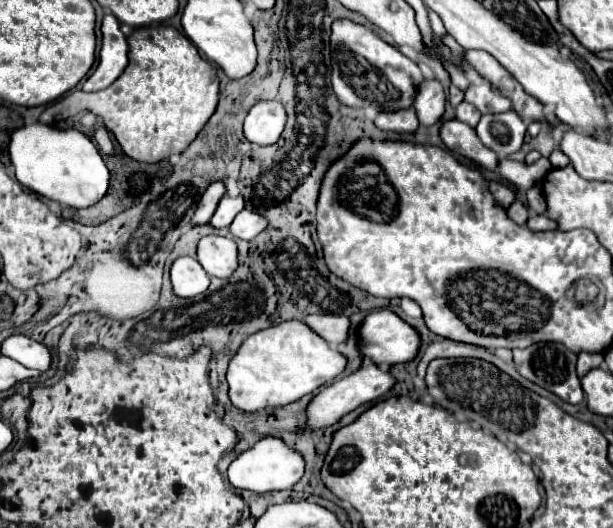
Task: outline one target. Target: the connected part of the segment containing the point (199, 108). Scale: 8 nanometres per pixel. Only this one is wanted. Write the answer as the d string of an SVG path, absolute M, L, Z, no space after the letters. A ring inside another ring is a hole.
M173 26L135 28L127 42L129 66L113 86L99 92L71 90L53 102L39 122L51 126L79 112L93 112L105 120L129 158L161 162L171 154L181 154L213 116L219 102L217 70Z

